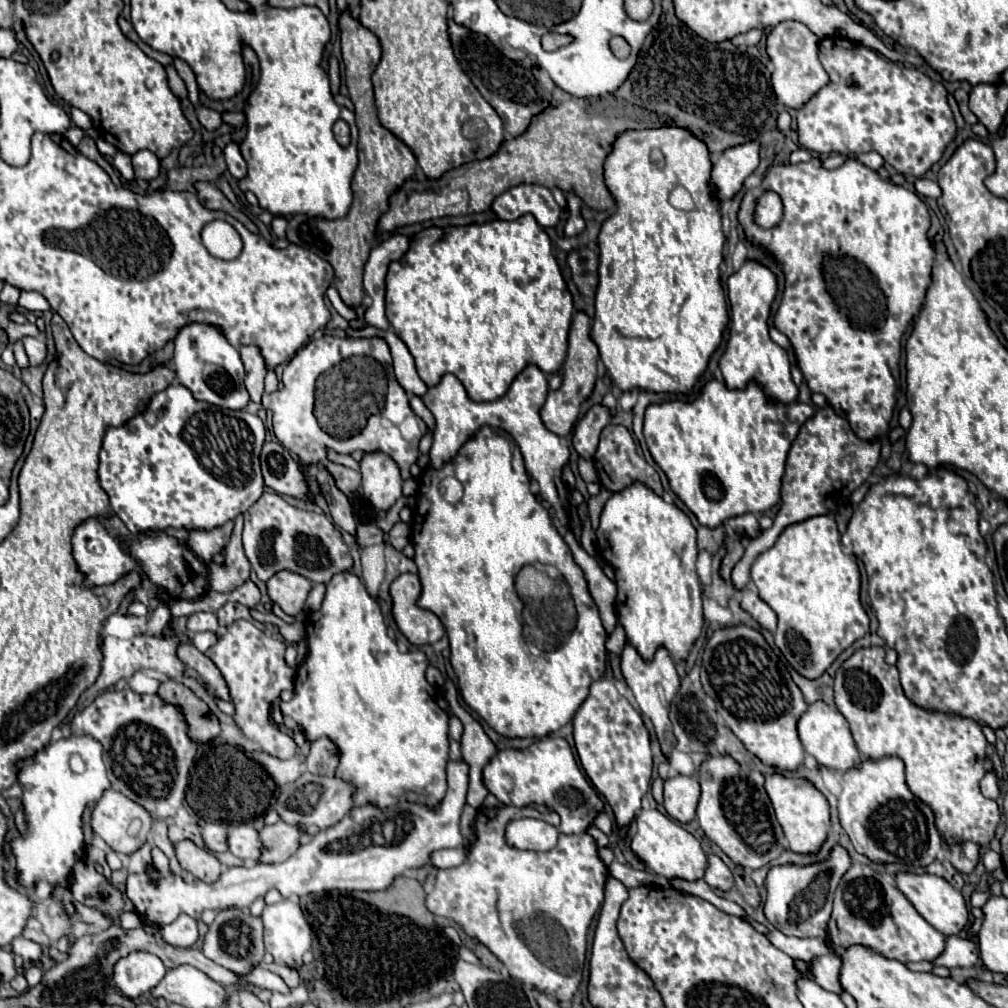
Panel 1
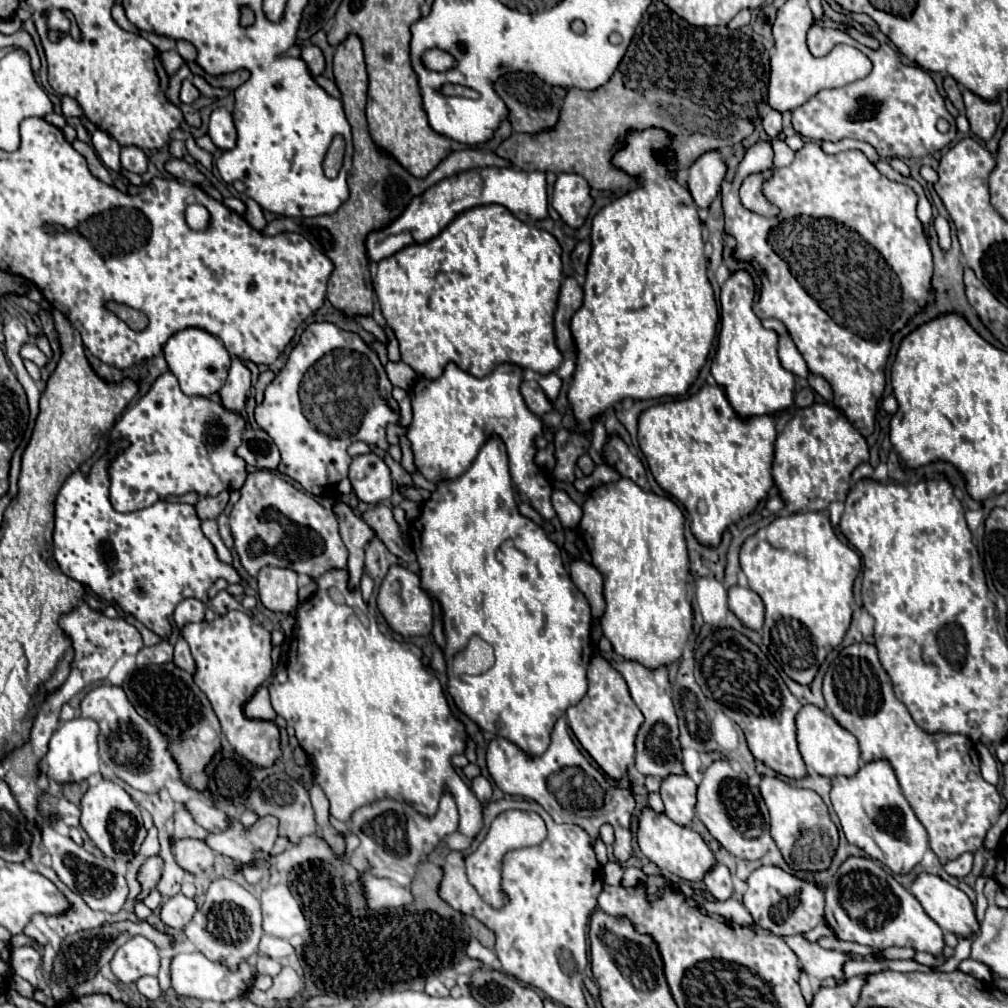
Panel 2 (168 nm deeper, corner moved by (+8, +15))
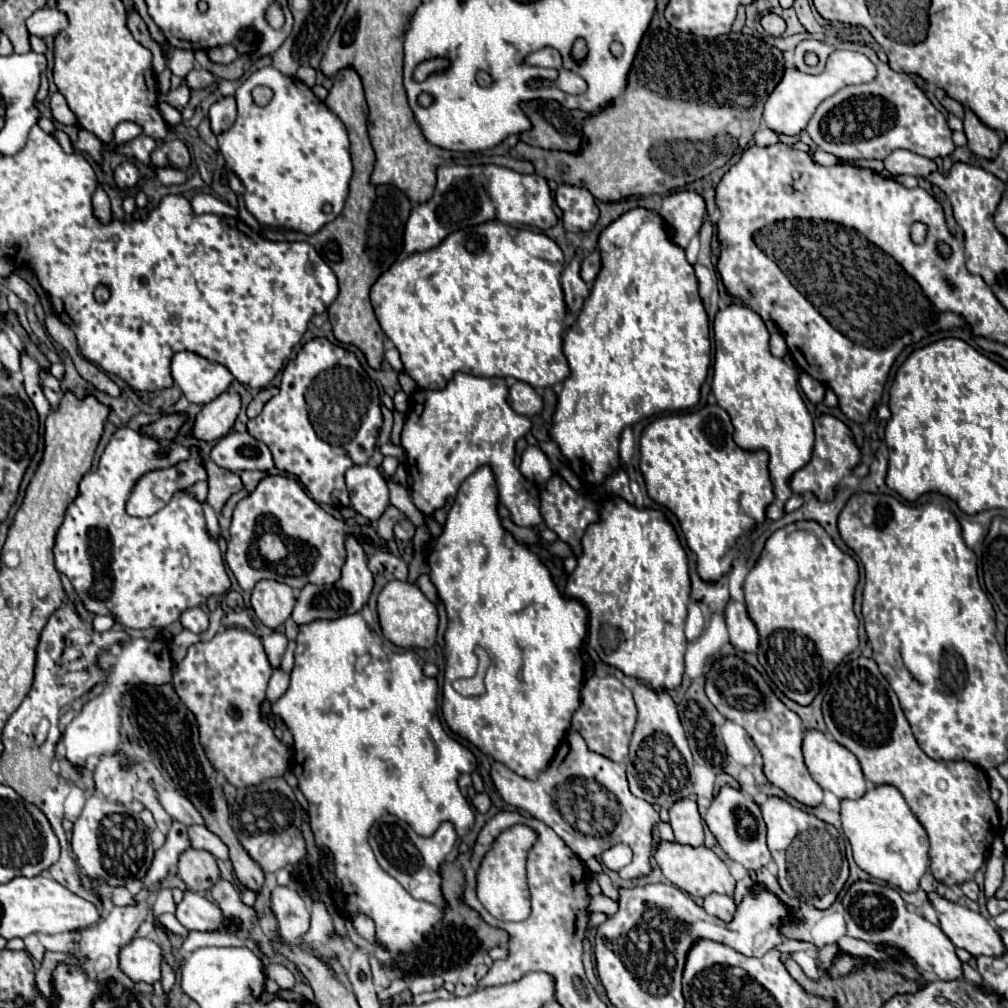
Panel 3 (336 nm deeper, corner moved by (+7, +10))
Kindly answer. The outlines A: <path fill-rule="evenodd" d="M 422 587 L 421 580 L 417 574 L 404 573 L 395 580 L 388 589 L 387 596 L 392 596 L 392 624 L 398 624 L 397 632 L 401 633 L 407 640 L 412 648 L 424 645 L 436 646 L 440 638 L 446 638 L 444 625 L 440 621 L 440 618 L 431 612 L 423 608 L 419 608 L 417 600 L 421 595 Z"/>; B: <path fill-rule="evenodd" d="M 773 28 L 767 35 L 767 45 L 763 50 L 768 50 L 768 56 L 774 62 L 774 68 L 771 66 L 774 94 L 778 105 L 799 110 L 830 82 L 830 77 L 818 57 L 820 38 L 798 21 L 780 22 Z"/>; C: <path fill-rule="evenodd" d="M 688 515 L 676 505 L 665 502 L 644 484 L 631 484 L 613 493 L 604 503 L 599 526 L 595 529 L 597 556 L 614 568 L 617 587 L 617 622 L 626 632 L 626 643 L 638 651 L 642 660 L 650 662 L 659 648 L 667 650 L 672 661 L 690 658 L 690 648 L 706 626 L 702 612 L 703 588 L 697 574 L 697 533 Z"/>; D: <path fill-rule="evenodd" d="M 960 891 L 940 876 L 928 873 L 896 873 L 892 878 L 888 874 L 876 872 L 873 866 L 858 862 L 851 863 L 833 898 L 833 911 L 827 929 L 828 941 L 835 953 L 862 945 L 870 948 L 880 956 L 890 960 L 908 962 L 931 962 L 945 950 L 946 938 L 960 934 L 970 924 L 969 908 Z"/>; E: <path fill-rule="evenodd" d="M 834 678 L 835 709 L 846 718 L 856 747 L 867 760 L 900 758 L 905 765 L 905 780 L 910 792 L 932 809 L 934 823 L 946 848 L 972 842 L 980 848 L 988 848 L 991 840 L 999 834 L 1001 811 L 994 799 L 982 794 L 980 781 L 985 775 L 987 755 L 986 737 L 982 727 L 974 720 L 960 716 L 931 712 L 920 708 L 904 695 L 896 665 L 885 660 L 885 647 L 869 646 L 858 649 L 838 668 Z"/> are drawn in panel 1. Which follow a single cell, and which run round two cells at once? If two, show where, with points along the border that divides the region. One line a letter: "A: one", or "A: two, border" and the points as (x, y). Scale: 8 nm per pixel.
A: one
B: one
C: one
D: two, border (893, 877), (897, 889), (911, 905), (933, 927), (947, 936)
E: one

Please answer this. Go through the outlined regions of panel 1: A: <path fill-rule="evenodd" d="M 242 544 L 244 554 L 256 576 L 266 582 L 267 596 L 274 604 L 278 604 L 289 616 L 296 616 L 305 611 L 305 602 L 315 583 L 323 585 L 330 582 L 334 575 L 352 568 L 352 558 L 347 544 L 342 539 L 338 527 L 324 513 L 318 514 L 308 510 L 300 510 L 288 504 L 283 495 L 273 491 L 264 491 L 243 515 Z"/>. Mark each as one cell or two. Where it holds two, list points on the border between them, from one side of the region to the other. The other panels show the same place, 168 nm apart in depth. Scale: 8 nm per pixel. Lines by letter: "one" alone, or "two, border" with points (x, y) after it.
A: two, border (265, 581), (276, 571), (285, 569), (303, 575), (313, 584)

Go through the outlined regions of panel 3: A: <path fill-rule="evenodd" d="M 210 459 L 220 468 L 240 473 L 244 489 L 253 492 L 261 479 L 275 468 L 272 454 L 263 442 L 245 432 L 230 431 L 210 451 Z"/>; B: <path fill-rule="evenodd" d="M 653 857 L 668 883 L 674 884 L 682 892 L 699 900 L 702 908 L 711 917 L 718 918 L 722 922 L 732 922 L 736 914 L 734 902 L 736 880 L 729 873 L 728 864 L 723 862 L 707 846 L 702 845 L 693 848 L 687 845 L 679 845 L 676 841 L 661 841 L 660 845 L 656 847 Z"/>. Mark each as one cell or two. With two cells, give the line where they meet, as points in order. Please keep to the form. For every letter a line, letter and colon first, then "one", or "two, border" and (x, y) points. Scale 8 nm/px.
A: two, border (267, 471), (243, 470), (240, 473)
B: two, border (733, 897), (722, 893), (711, 893), (699, 900)

